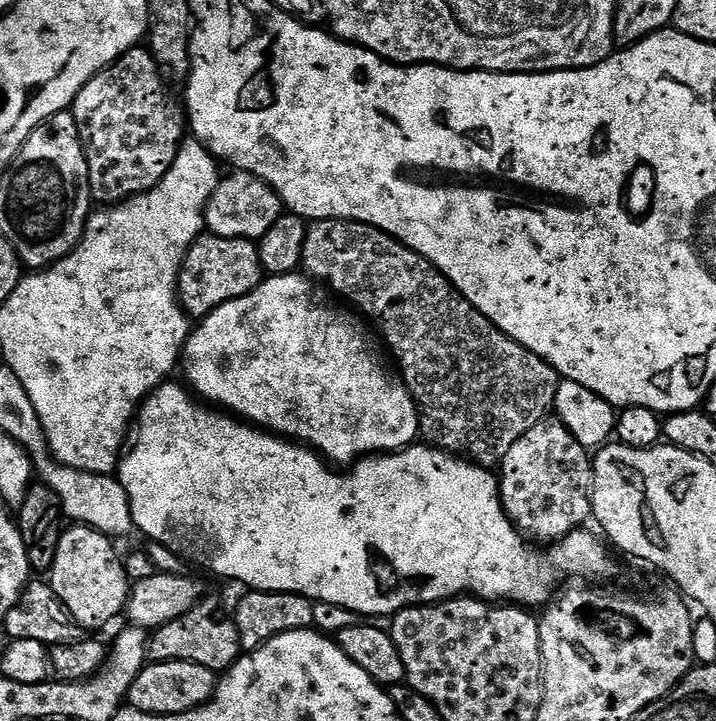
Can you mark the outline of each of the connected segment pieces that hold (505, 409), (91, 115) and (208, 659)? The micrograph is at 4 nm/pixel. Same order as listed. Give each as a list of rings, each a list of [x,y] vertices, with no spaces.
[[[314,220],[308,224],[306,246],[302,250],[302,258],[304,259],[303,271],[311,279],[327,286],[333,293],[336,291],[338,295],[345,296],[353,304],[351,307],[357,313],[367,317],[369,321],[371,321],[370,319],[380,320],[380,332],[384,335],[389,350],[396,355],[397,361],[395,360],[395,363],[398,368],[398,363],[400,363],[401,369],[399,368],[399,371],[403,375],[404,385],[408,387],[410,394],[416,399],[416,408],[420,411],[420,436],[433,448],[443,448],[453,454],[467,454],[477,464],[496,466],[509,453],[514,442],[522,438],[539,420],[545,419],[555,409],[556,395],[562,379],[560,373],[553,370],[542,358],[538,358],[538,354],[526,350],[526,346],[514,342],[514,338],[510,338],[501,328],[494,326],[494,322],[486,319],[483,312],[474,307],[425,256],[419,256],[417,252],[410,250],[404,243],[396,240],[390,234],[372,228],[369,224],[360,224],[356,220]]]
[[[137,46],[129,50],[124,56],[119,56],[117,60],[99,72],[93,80],[86,82],[86,86],[76,96],[75,102],[71,106],[71,113],[78,122],[80,131],[80,141],[84,143],[84,151],[88,154],[88,173],[90,174],[90,190],[92,191],[93,201],[100,206],[111,206],[119,204],[132,196],[141,196],[143,192],[151,190],[163,176],[168,173],[170,166],[174,166],[174,158],[180,153],[180,146],[186,136],[186,108],[179,99],[168,93],[168,88],[164,85],[165,73],[160,67],[160,63],[152,56],[147,47]]]
[[[201,599],[185,616],[155,629],[148,641],[147,659],[152,662],[198,662],[211,672],[223,674],[242,655],[243,648],[233,621],[220,621],[220,604],[216,600]]]

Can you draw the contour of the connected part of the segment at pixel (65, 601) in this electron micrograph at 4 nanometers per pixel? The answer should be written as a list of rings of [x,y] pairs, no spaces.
[[[85,524],[68,526],[61,531],[58,554],[54,554],[54,566],[50,573],[50,585],[54,594],[72,615],[72,621],[81,629],[104,628],[111,620],[125,615],[128,606],[130,581],[125,561],[116,553],[109,537]]]

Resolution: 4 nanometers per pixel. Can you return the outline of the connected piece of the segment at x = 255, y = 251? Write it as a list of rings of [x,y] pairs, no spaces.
[[[201,234],[188,247],[188,253],[184,255],[184,265],[180,267],[178,281],[180,304],[189,317],[203,318],[210,315],[218,306],[222,306],[234,298],[242,298],[246,294],[250,294],[264,279],[266,279],[266,273],[264,264],[260,261],[260,250],[253,241]]]

